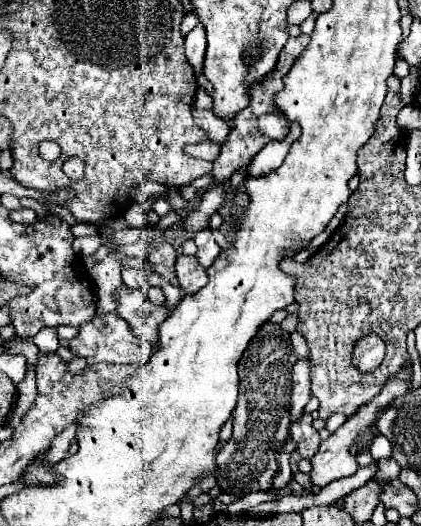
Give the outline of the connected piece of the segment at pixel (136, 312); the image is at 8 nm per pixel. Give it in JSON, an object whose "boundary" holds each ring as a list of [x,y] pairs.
{"boundary":[[[125,285],[117,291],[117,301],[117,313],[131,325],[133,333],[157,347],[157,327],[163,323],[163,319],[167,319],[167,307],[153,305],[139,289],[127,289]]]}

